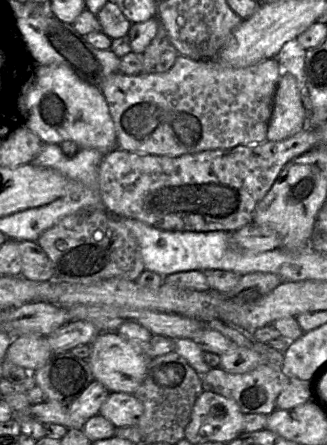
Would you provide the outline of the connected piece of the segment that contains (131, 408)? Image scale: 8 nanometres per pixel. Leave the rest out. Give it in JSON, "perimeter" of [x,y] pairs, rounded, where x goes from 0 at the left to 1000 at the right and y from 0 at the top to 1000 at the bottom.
{"perimeter":[[[336,881],[303,921],[352,960],[416,957],[437,926],[431,901],[382,881]]]}

